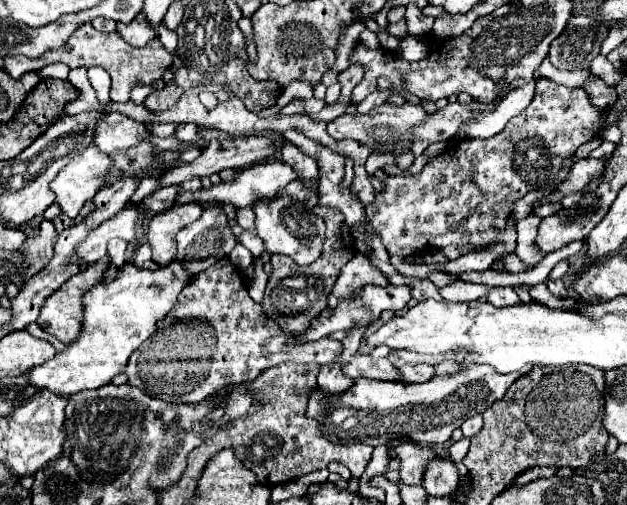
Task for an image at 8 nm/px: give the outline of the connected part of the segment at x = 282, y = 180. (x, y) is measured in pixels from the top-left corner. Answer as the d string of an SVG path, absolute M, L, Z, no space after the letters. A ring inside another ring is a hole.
M266 160L260 164L254 164L246 170L242 170L232 182L224 182L218 186L212 186L210 190L198 190L194 194L184 192L178 198L176 204L186 204L186 202L200 202L200 204L208 204L208 202L220 202L220 204L232 204L236 208L242 206L250 206L258 196L276 196L280 190L284 190L292 180L298 180L298 174L294 172L294 168L290 168L286 162L282 160Z

